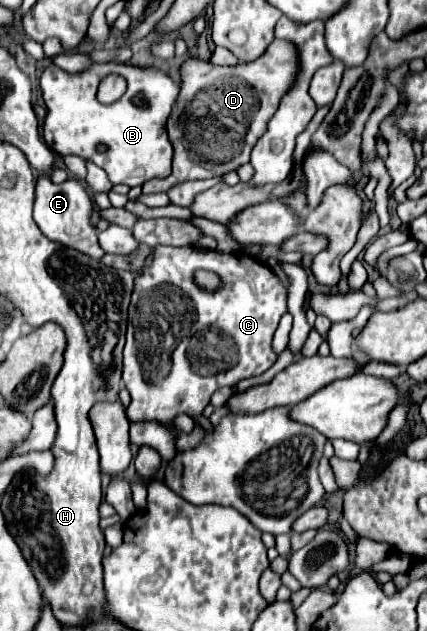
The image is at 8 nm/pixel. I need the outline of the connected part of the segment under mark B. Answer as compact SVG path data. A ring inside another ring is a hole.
M109 62L109 64L93 64L83 72L69 74L61 68L47 66L41 76L41 90L43 100L47 106L47 116L43 122L43 140L45 144L59 156L81 156L85 160L95 162L99 168L103 168L113 184L127 184L127 186L141 186L143 182L151 178L167 178L173 162L173 146L167 136L167 118L173 110L173 102L179 94L179 84L171 80L171 76L159 68L141 68L133 66L131 62ZM107 74L121 74L127 80L127 92L121 100L115 104L101 104L97 100L97 86L103 76ZM103 144L107 150L99 152L97 146Z

